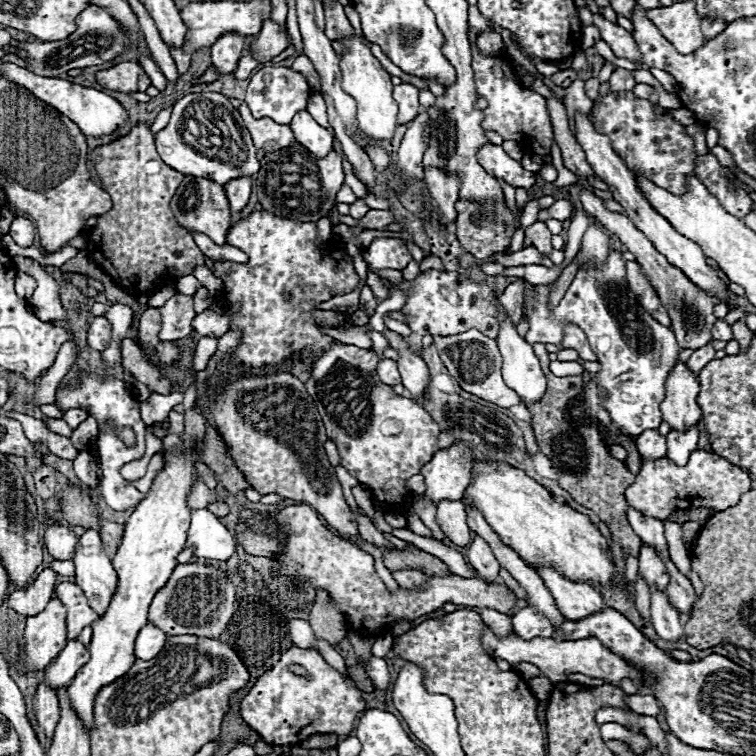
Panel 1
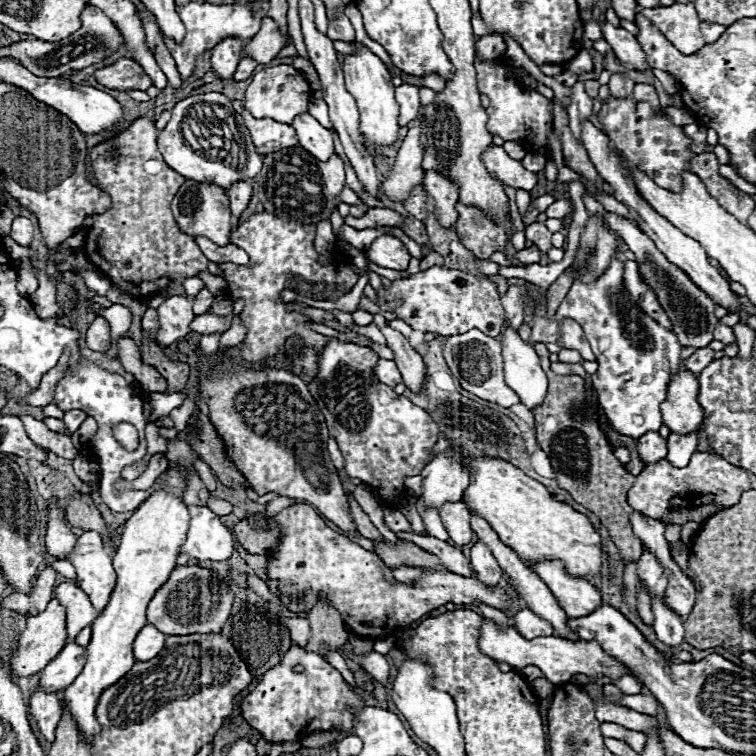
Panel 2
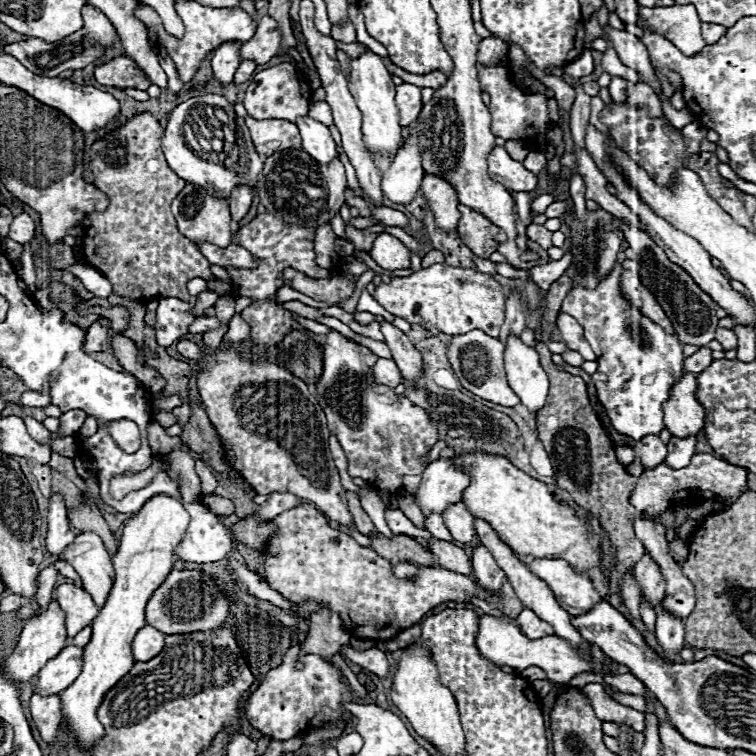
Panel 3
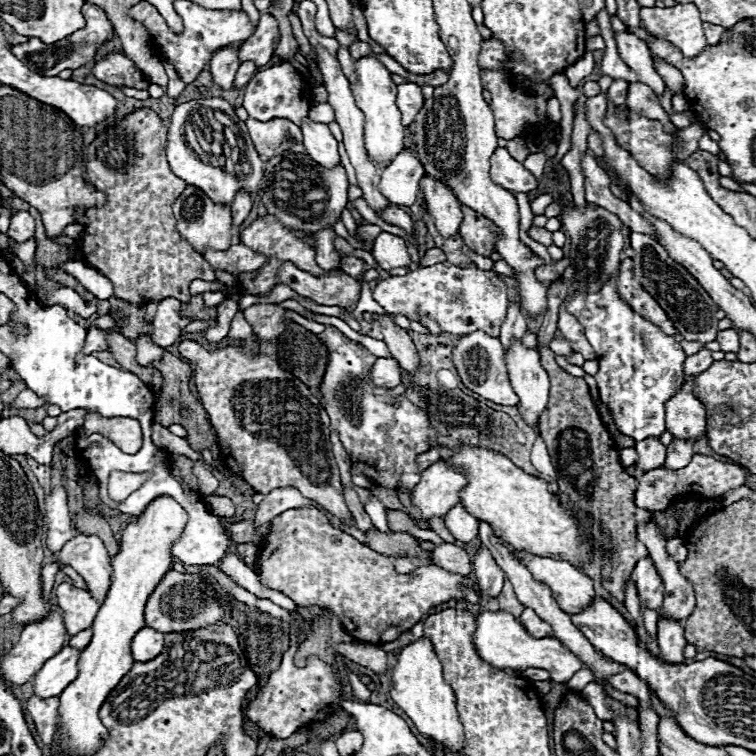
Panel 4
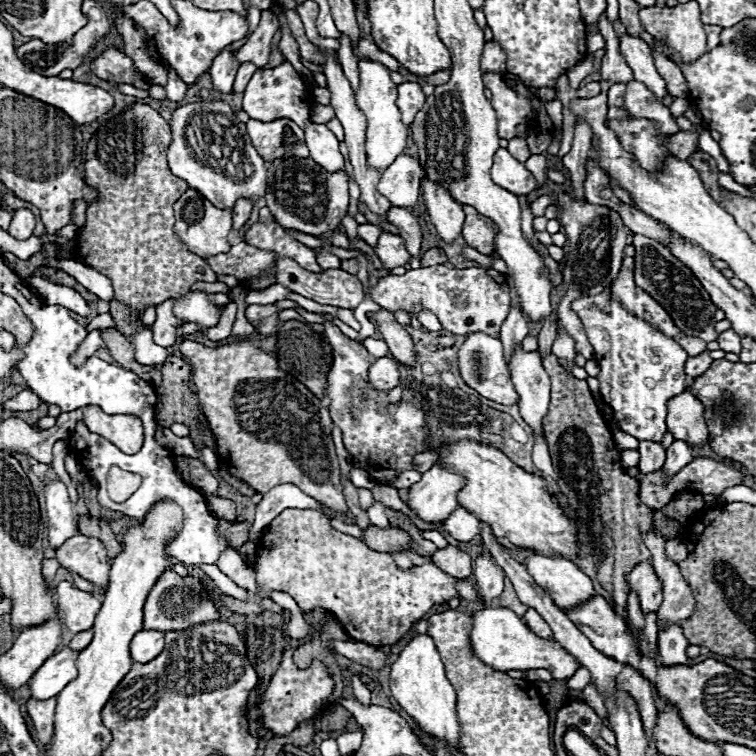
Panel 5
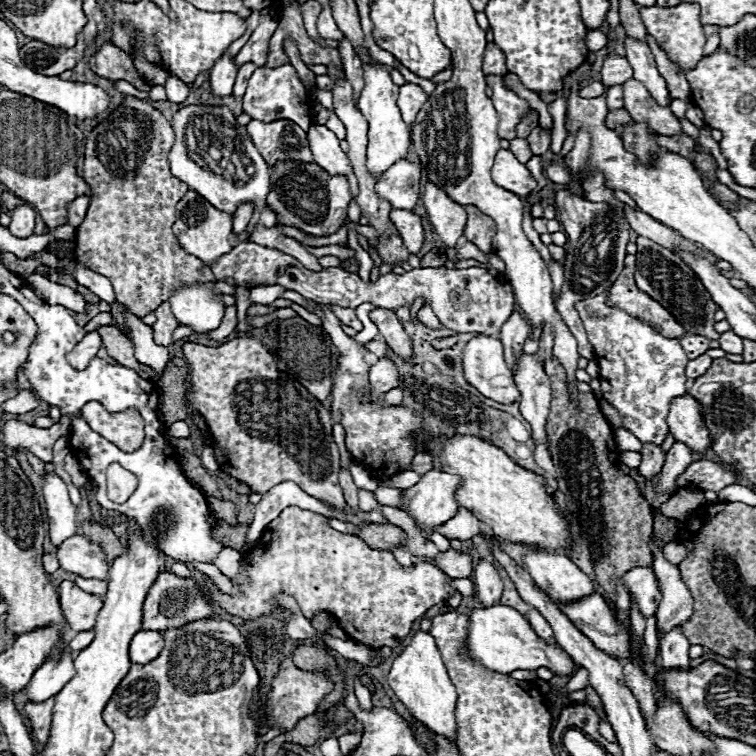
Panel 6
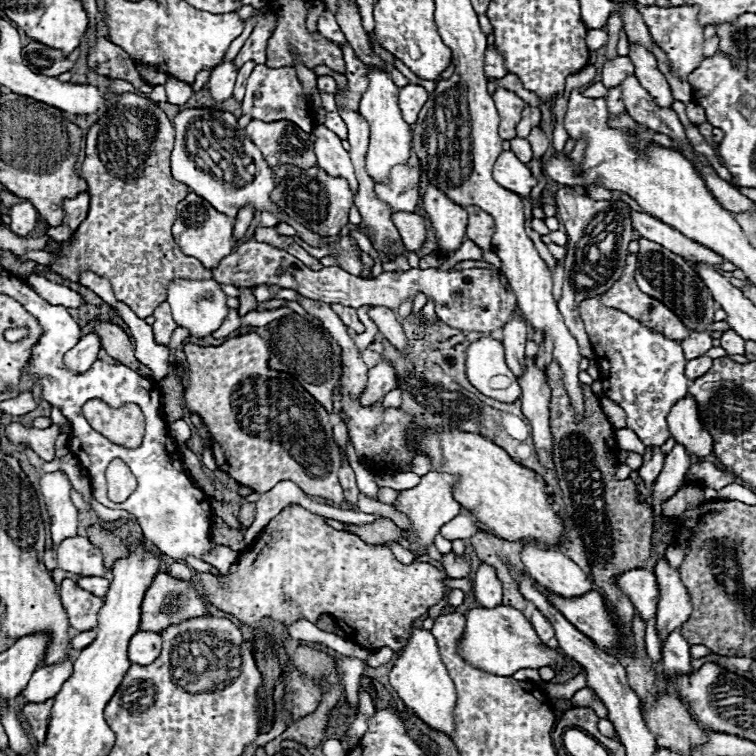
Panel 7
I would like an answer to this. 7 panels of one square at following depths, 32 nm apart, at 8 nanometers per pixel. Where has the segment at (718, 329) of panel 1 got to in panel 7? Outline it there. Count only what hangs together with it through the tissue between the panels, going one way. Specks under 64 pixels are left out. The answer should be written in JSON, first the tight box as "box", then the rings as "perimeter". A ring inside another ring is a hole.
{"box":[720,330,746,356],"perimeter":[[[726,330],[724,336],[720,338],[720,346],[722,346],[730,356],[734,356],[734,354],[744,354],[744,344],[746,344],[746,340],[740,338],[736,332],[730,332],[730,330]]]}

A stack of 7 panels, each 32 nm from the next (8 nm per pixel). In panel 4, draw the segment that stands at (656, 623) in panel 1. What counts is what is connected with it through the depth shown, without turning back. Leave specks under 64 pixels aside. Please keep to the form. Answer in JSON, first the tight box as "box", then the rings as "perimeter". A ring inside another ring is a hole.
{"box":[658,618,686,664],"perimeter":[[[660,618],[658,620],[658,646],[660,646],[660,658],[666,664],[684,664],[684,648],[686,638],[680,622]]]}

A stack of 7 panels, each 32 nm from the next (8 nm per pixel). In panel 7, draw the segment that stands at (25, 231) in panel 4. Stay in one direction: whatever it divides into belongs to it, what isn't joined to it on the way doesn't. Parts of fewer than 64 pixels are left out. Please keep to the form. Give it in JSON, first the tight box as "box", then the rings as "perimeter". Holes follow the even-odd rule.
{"box":[8,200,38,236],"perimeter":[[[22,200],[22,202],[14,204],[14,206],[10,206],[8,216],[12,218],[12,222],[10,222],[12,232],[18,234],[18,236],[26,236],[30,230],[34,230],[38,212],[36,212],[36,208],[30,204],[30,200]]]}

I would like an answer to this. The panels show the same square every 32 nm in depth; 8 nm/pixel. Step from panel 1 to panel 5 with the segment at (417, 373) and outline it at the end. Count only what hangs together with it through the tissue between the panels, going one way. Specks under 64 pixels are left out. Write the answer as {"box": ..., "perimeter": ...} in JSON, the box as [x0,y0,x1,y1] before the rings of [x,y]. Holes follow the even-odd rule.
{"box":[370,310,414,366],"perimeter":[[[378,310],[378,312],[370,312],[372,322],[378,324],[378,330],[384,338],[384,342],[388,344],[392,356],[396,360],[400,360],[406,366],[414,366],[414,344],[410,334],[404,330],[404,326],[400,326],[394,318],[392,312],[386,310]]]}

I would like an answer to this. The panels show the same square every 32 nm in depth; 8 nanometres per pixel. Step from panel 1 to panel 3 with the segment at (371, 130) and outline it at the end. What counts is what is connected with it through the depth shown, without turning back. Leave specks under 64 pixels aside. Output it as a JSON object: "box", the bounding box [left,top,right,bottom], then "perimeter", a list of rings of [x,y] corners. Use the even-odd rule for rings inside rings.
{"box":[348,52,402,158],"perimeter":[[[366,52],[360,58],[350,60],[350,74],[352,76],[348,78],[348,88],[356,98],[356,104],[364,116],[362,132],[366,148],[374,158],[390,158],[392,154],[398,152],[398,148],[402,148],[402,126],[400,126],[400,112],[394,102],[396,84],[392,82],[392,74],[386,70],[380,56],[372,52]]]}

